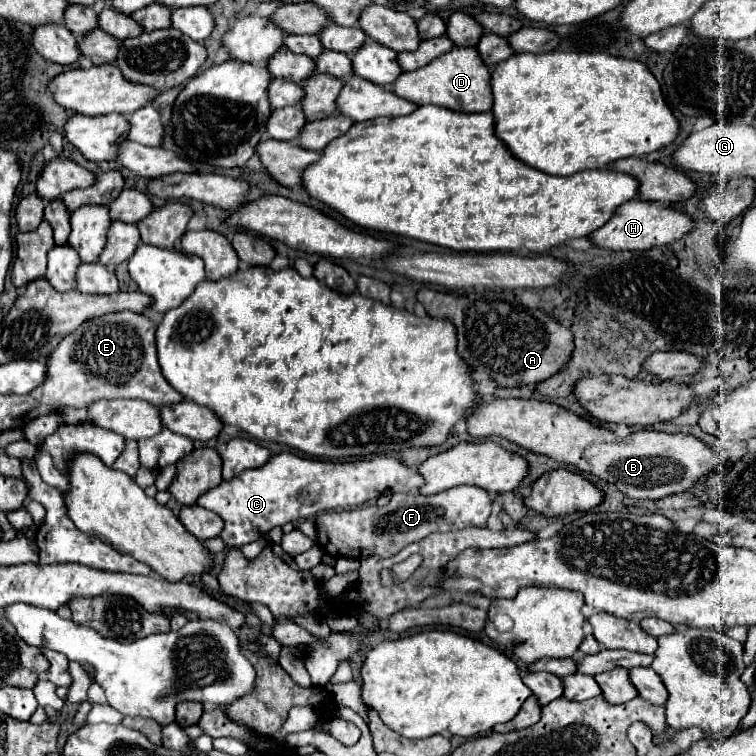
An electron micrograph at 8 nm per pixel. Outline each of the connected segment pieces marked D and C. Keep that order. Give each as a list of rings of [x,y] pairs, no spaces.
[[[454,47],[446,55],[434,59],[426,67],[410,73],[400,73],[394,81],[394,95],[412,101],[416,105],[440,105],[460,113],[486,113],[492,109],[490,95],[490,71],[480,61],[476,49],[472,47]]]
[[[280,453],[272,457],[264,467],[242,471],[230,481],[222,481],[218,487],[198,497],[198,505],[218,513],[224,519],[222,539],[228,547],[242,547],[246,543],[266,537],[272,527],[296,523],[308,519],[326,509],[350,509],[364,505],[380,495],[394,493],[416,493],[424,479],[418,469],[410,469],[398,457],[376,455],[374,459],[362,461],[320,461],[304,459],[292,453]]]

